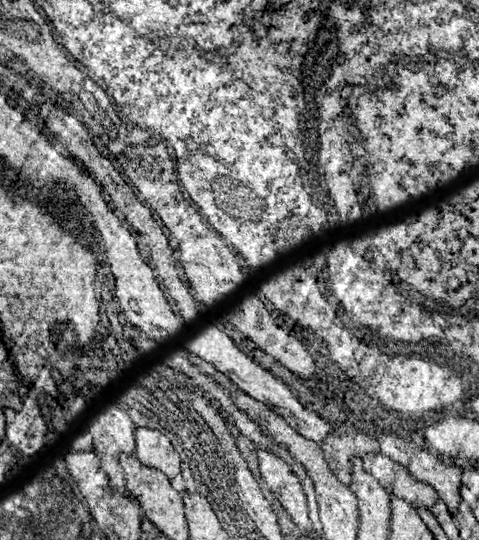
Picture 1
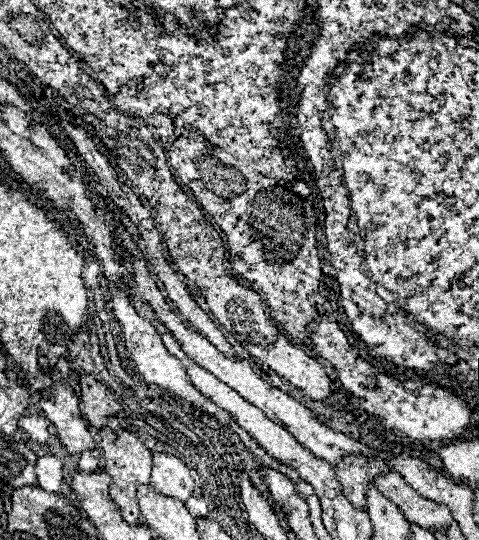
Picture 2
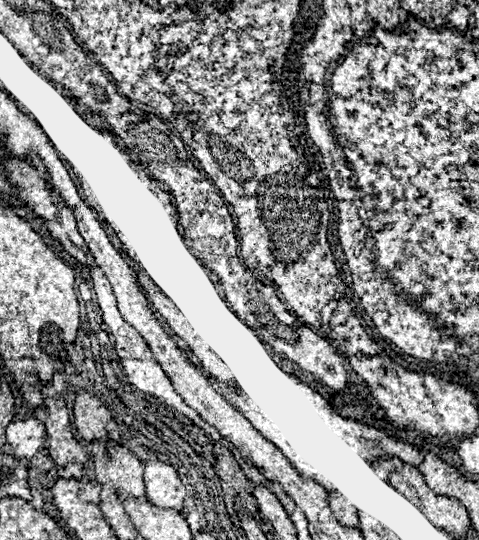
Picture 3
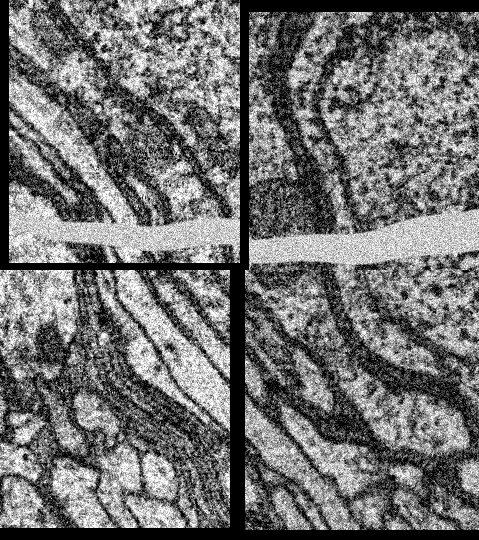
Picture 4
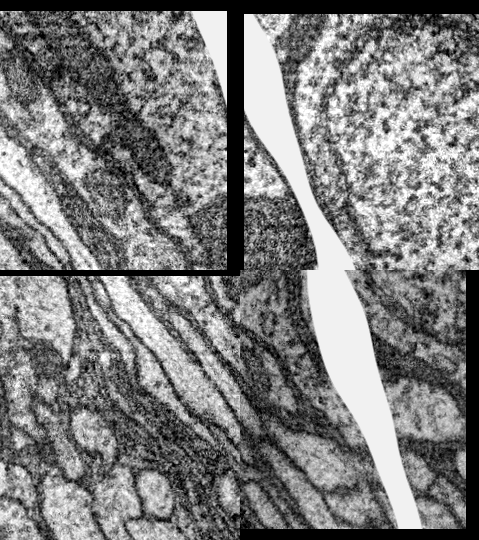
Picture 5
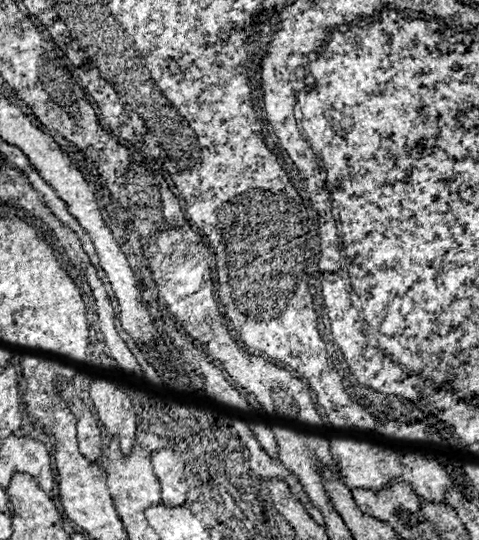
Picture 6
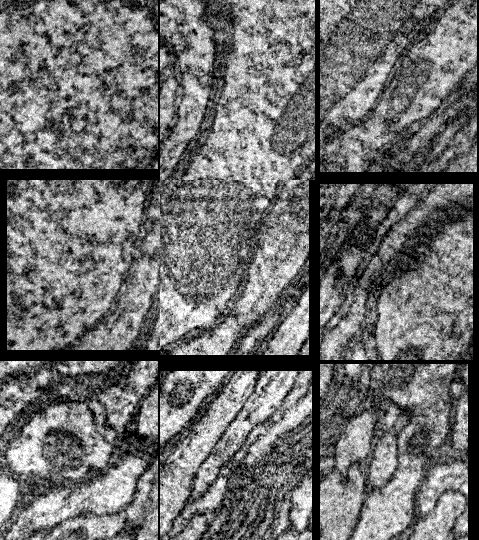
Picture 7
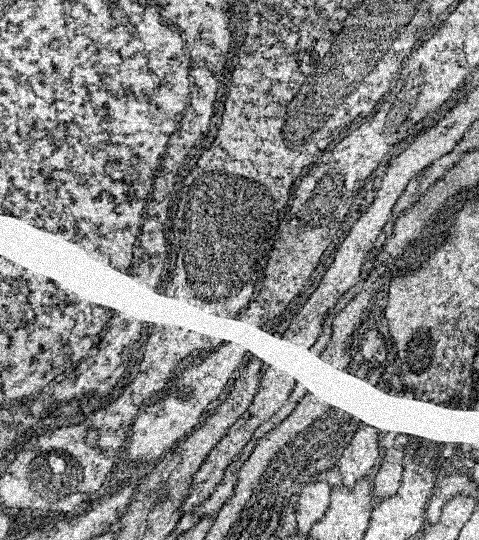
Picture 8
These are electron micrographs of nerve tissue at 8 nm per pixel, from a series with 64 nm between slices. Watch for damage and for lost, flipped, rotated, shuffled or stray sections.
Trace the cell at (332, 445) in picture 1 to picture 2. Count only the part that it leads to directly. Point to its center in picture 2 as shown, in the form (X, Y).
(356, 473)

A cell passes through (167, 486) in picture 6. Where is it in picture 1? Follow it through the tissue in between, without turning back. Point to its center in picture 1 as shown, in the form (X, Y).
(153, 449)

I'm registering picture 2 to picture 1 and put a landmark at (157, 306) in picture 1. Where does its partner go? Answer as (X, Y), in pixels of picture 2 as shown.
(143, 284)

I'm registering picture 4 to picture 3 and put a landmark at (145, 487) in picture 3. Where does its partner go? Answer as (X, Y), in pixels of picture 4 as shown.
(143, 475)

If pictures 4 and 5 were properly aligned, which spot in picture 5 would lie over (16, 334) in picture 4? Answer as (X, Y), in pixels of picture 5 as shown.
(10, 341)

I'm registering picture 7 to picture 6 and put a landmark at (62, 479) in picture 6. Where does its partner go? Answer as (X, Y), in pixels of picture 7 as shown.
(408, 497)

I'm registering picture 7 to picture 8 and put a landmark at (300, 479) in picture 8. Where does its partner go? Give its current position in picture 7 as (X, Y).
(296, 479)

